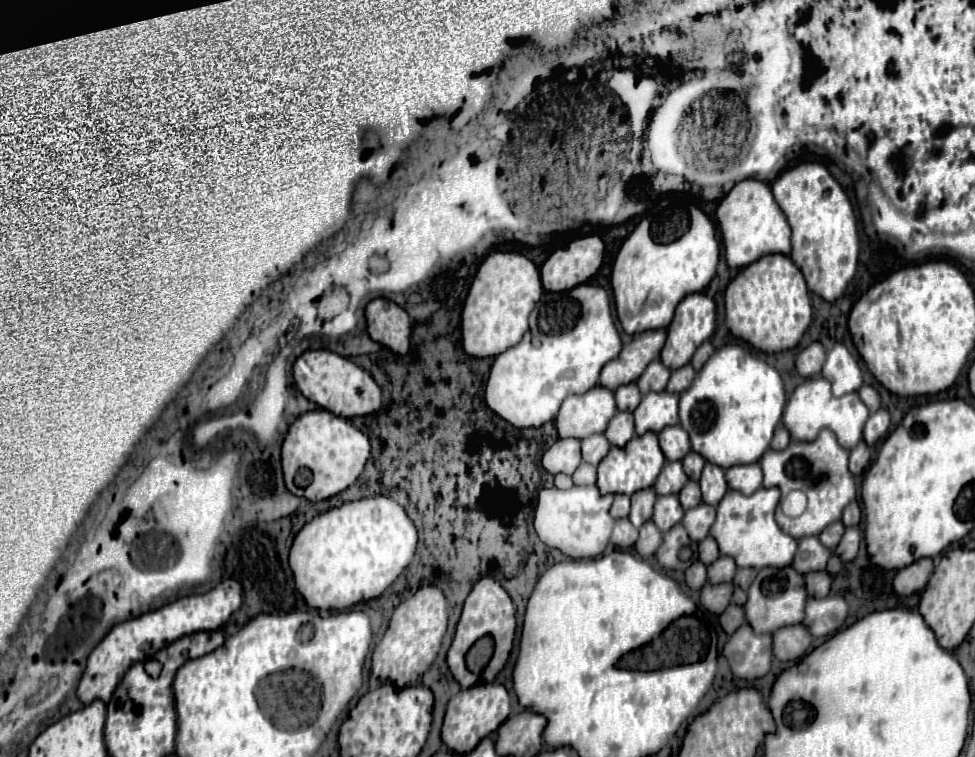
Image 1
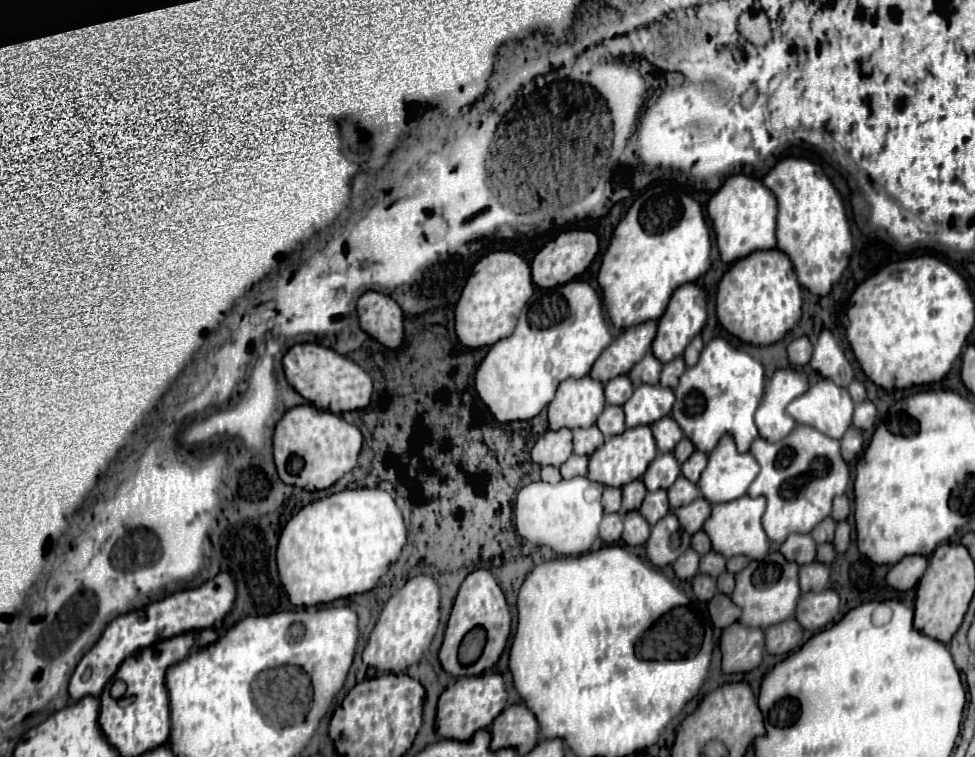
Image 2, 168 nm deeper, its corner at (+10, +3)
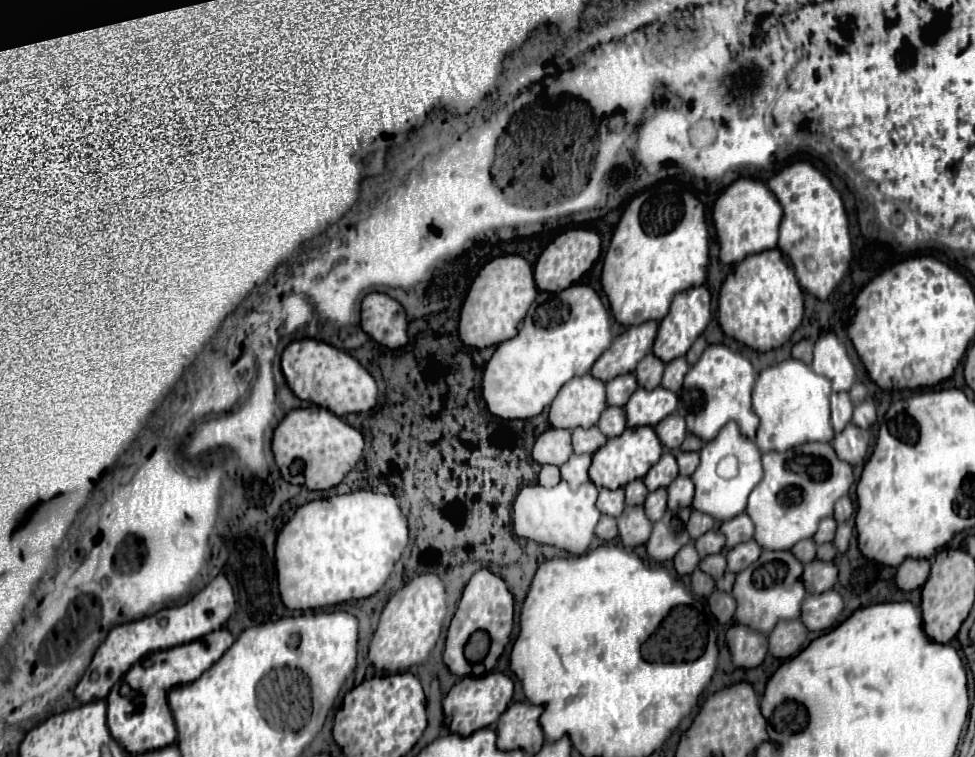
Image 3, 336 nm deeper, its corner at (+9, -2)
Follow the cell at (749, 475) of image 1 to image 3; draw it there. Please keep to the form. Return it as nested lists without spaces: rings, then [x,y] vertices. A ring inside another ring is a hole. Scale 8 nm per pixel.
[[[728,421],[720,433],[716,435],[716,439],[708,441],[702,449],[700,449],[700,465],[692,475],[692,481],[696,485],[694,491],[694,499],[692,499],[692,509],[712,515],[716,521],[724,521],[724,519],[732,519],[732,515],[740,515],[746,509],[746,501],[748,495],[752,493],[752,489],[756,487],[756,483],[760,483],[762,479],[762,455],[756,447],[756,443],[748,437],[744,437],[738,429],[736,421]],[[734,455],[738,461],[738,471],[734,477],[722,477],[718,473],[718,463],[728,457]]]

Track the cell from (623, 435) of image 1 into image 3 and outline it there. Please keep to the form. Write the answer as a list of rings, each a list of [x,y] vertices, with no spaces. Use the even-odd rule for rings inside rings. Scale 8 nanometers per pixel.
[[[606,407],[604,413],[600,415],[598,429],[600,429],[606,437],[622,435],[624,429],[626,429],[626,415],[624,415],[624,409],[622,409],[622,407]]]

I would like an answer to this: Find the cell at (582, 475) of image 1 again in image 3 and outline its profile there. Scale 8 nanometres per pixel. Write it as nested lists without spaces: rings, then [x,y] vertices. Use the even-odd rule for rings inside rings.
[[[572,455],[564,465],[560,465],[562,479],[568,481],[570,487],[580,487],[582,483],[588,483],[590,463],[592,463],[592,455]]]

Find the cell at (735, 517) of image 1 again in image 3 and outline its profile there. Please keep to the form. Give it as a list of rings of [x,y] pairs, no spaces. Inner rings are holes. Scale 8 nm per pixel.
[[[740,513],[740,515],[736,515],[734,519],[724,521],[718,531],[724,533],[724,537],[726,537],[726,547],[732,549],[734,545],[752,539],[752,535],[754,535],[754,523],[752,523],[752,519],[750,519],[746,513]]]

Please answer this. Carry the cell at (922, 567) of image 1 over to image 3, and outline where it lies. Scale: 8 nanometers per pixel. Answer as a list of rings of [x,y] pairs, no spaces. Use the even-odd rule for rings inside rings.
[[[906,559],[896,573],[896,585],[904,591],[918,589],[926,583],[930,573],[930,561],[928,559]]]

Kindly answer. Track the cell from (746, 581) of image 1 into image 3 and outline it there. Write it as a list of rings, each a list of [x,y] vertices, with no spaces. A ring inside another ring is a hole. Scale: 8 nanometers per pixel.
[[[750,539],[748,543],[740,543],[728,551],[724,551],[726,559],[728,559],[728,569],[732,573],[738,573],[738,571],[744,571],[744,567],[748,567],[750,563],[754,563],[758,557],[760,557],[760,545]]]

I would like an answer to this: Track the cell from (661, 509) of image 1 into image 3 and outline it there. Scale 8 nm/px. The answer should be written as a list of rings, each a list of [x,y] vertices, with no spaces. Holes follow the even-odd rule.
[[[666,489],[648,493],[644,507],[646,507],[646,515],[648,515],[648,519],[652,523],[654,521],[660,521],[662,515],[664,515],[664,511],[666,511]]]

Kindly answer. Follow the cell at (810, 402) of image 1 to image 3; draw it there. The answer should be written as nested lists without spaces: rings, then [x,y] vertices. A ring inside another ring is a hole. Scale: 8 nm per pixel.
[[[846,391],[832,393],[832,427],[834,427],[834,431],[842,431],[850,423],[852,409],[854,409],[854,405]]]

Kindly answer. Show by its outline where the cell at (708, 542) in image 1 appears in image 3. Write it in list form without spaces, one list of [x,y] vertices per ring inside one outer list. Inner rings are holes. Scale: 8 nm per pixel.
[[[712,529],[712,531],[704,533],[700,539],[696,539],[696,549],[702,559],[708,555],[714,555],[714,553],[722,553],[724,547],[726,547],[724,535],[720,535],[718,529]]]

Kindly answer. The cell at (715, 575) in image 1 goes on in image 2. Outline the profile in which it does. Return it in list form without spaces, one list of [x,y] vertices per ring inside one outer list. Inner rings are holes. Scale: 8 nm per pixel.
[[[709,552],[705,556],[701,556],[701,566],[699,566],[699,572],[701,574],[711,574],[711,576],[719,576],[725,572],[725,564],[727,564],[727,558],[717,554],[717,552]]]

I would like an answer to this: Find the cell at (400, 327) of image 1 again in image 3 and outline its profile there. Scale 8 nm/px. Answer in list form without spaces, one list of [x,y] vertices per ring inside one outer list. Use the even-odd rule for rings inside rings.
[[[368,293],[362,301],[362,329],[380,345],[398,349],[408,341],[406,335],[406,311],[404,307],[384,295],[384,293]]]

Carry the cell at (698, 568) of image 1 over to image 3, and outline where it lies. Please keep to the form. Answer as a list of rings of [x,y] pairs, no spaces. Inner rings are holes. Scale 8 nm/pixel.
[[[692,541],[688,545],[684,545],[674,557],[674,567],[676,567],[678,575],[690,575],[698,567],[698,563],[700,563],[700,557],[698,557],[698,551]]]

